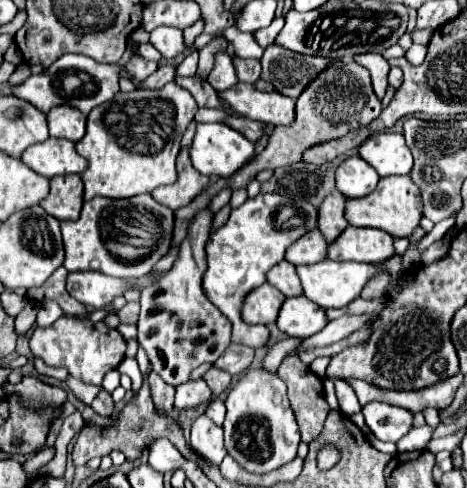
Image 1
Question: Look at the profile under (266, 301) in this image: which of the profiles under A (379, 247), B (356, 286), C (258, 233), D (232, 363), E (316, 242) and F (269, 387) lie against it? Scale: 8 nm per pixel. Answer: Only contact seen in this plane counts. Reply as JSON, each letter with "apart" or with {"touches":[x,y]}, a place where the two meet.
{"A":"apart","B":"apart","C":{"touches":[242,306]},"D":"apart","E":"apart","F":"apart"}

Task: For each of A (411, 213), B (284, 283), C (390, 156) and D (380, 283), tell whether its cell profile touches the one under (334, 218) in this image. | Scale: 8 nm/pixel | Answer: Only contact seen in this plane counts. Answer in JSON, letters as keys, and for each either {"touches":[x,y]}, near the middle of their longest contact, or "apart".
{"A":{"touches":[343,212]},"B":"apart","C":"apart","D":"apart"}

